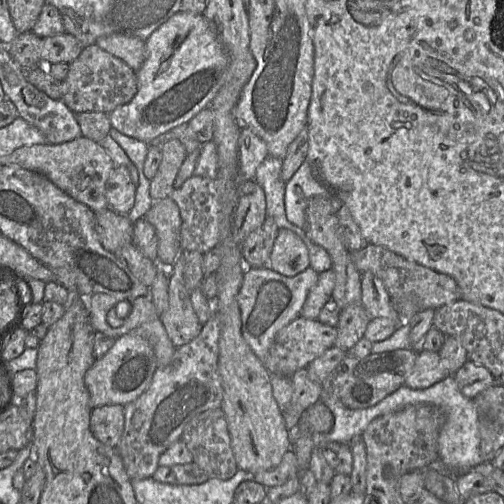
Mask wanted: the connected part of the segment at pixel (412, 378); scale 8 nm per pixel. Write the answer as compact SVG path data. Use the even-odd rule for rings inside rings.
M419 350L414 367L404 385L411 389L427 389L449 374L442 365L439 352Z

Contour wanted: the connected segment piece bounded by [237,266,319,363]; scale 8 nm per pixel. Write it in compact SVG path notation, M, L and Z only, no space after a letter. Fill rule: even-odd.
M269 266L246 267L237 296L241 313L242 336L262 363L277 333L299 317L310 289L317 282L318 275L311 267L293 277L281 275Z

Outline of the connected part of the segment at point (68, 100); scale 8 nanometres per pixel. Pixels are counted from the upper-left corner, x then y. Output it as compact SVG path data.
M96 44L85 47L70 63L62 84L61 100L75 114L82 112L111 113L128 103L137 92L137 76L121 59L101 49Z

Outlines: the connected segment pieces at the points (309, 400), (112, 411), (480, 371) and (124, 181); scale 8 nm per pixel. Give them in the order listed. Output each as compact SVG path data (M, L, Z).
M306 367L297 370L290 378L293 395L289 409L283 413L288 432L300 421L303 412L320 399L322 389L321 383L309 378Z
M109 404L92 409L89 428L101 443L117 447L124 428L124 407L121 404Z
M470 359L457 370L454 376L462 393L466 397L474 400L484 390L496 384L503 384L488 368L475 363Z
M116 166L105 186L109 208L119 214L127 215L134 205L136 189L129 169L126 166Z

